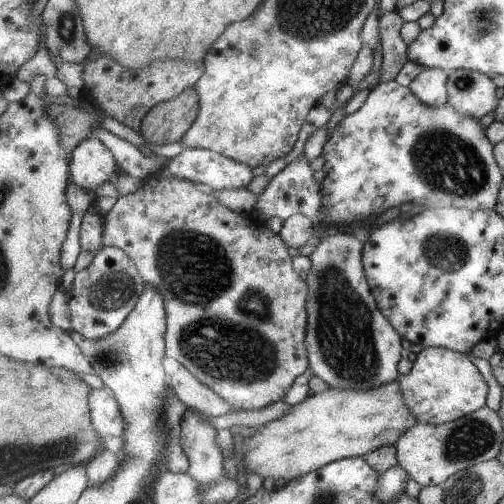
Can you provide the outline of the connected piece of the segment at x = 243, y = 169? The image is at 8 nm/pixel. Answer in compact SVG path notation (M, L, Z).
M189 147L169 160L165 172L197 183L206 189L229 190L247 188L247 185L255 178L251 172L252 169L253 166L243 164L239 160L233 160L232 157L227 157L224 153L211 149Z

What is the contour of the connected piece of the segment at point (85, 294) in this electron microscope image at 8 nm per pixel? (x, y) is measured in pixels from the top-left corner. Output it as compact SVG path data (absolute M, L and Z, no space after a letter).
M103 247L91 264L75 275L67 293L72 309L73 324L70 329L81 332L87 340L101 340L121 328L130 312L144 295L146 282L135 261L117 247Z

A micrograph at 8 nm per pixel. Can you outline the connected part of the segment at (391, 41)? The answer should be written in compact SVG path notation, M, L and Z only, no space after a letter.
M396 10L383 13L380 17L380 45L384 58L377 85L395 81L404 64L409 61L408 44L400 33L403 24L405 20Z

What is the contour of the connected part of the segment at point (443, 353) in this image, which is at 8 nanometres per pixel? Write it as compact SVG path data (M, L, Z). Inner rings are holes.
M425 347L414 361L413 370L400 379L401 388L405 396L405 404L413 410L417 420L421 424L443 424L459 420L476 410L487 406L488 394L490 391L487 378L481 374L481 370L475 366L472 356L449 348Z

